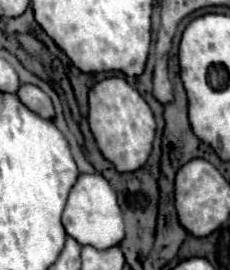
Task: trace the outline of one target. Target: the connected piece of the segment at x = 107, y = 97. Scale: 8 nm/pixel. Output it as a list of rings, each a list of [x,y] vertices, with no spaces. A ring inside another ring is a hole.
[[[107,77],[99,81],[91,91],[89,91],[89,127],[91,133],[97,141],[97,147],[101,149],[103,157],[115,165],[117,171],[127,173],[127,171],[137,171],[139,167],[145,165],[149,153],[151,153],[151,143],[155,137],[155,117],[149,109],[149,105],[143,101],[143,97],[133,89],[125,79],[121,77]]]

